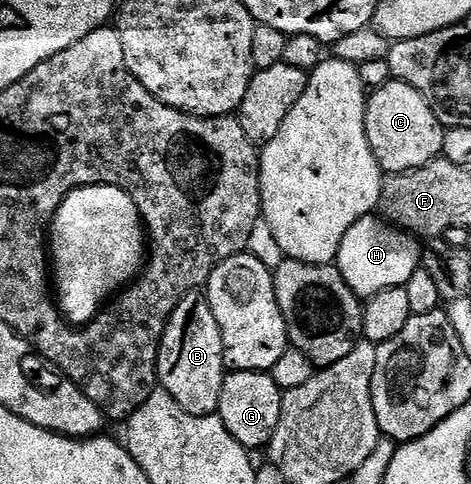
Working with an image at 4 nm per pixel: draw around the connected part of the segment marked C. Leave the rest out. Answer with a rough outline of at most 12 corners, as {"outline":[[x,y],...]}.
{"outline":[[392,80],[368,98],[368,141],[385,173],[444,151],[428,97]]}

